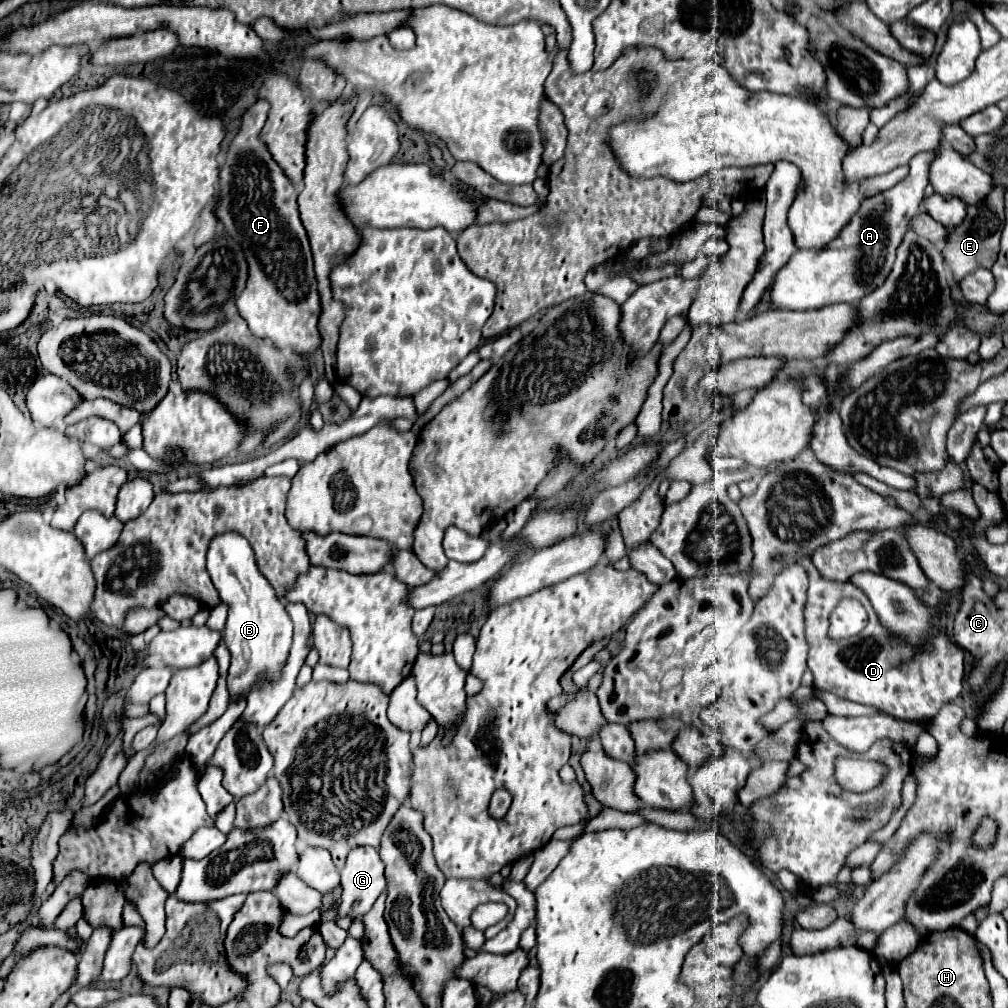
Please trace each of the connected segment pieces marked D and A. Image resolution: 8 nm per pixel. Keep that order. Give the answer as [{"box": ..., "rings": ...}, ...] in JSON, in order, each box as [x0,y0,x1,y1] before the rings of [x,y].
[{"box":[796,555,964,721],"rings":[[[806,555],[798,557],[796,565],[802,565],[806,569],[806,573],[808,573],[808,579],[810,579],[810,585],[808,585],[808,591],[806,591],[806,603],[804,603],[804,625],[806,625],[804,627],[806,629],[804,635],[806,635],[808,647],[810,647],[808,649],[808,665],[810,665],[810,671],[814,673],[816,689],[830,691],[830,693],[834,693],[838,697],[844,697],[848,701],[854,701],[854,703],[870,705],[870,707],[878,709],[880,713],[886,713],[886,715],[892,715],[892,717],[904,719],[904,721],[924,721],[924,719],[930,721],[930,719],[934,719],[934,715],[938,715],[942,705],[954,701],[960,695],[960,691],[962,691],[962,677],[964,677],[964,651],[956,643],[950,643],[946,633],[942,633],[942,635],[938,635],[938,639],[934,639],[936,645],[912,649],[914,657],[908,663],[902,663],[902,665],[896,665],[896,661],[898,661],[896,641],[880,625],[880,621],[878,623],[868,621],[866,629],[862,629],[862,639],[860,639],[860,633],[858,633],[856,637],[834,641],[828,636],[829,616],[832,609],[834,609],[834,605],[840,601],[840,597],[860,599],[860,603],[868,611],[868,619],[870,619],[870,613],[874,613],[874,609],[872,609],[868,597],[864,595],[864,591],[858,589],[856,585],[852,585],[848,581],[844,581],[844,583],[842,581],[826,581],[818,573],[818,569],[814,567],[810,557],[806,557]]]},{"box":[770,151,934,309],"rings":[[[934,151],[930,153],[920,153],[914,159],[910,159],[910,173],[904,181],[900,181],[898,185],[894,185],[892,189],[874,195],[870,199],[866,199],[860,207],[860,211],[854,215],[854,219],[842,229],[840,237],[830,241],[824,249],[798,249],[788,263],[778,271],[772,291],[770,291],[770,299],[772,299],[772,309],[818,309],[818,307],[826,307],[832,303],[854,303],[860,301],[864,295],[868,295],[870,291],[874,291],[874,287],[880,287],[886,279],[886,275],[890,273],[890,267],[894,265],[894,255],[896,255],[896,247],[900,245],[904,233],[908,231],[908,223],[910,219],[920,213],[920,203],[924,197],[924,187],[928,185],[928,177],[926,177],[926,163],[930,163],[930,155],[934,155]]]}]

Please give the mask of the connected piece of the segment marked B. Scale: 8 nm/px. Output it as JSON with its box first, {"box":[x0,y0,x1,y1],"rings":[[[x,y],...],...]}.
{"box":[206,531,292,699],"rings":[[[226,531],[222,535],[212,537],[212,541],[208,545],[208,553],[206,553],[206,569],[210,573],[210,579],[216,587],[216,591],[218,591],[220,601],[228,605],[228,621],[226,621],[226,627],[224,627],[222,635],[226,639],[226,645],[228,645],[230,653],[232,653],[232,663],[230,663],[230,671],[228,671],[228,691],[236,699],[238,695],[250,691],[250,687],[256,683],[258,675],[262,675],[262,673],[266,673],[268,677],[278,675],[278,671],[282,669],[282,663],[286,661],[286,655],[290,651],[292,619],[286,611],[286,603],[276,597],[274,587],[260,573],[260,569],[256,565],[254,551],[252,551],[250,543],[240,533]]]}

